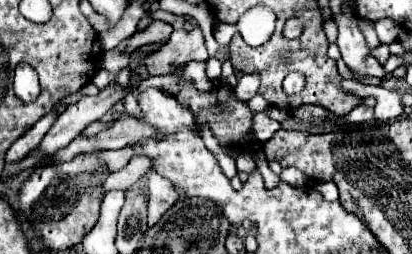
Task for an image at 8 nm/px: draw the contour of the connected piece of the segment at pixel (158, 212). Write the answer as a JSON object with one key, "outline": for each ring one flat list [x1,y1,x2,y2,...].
{"outline":[[153,169,147,173,149,177,149,227,157,225,163,213,181,197,177,187,165,177,157,175]]}

